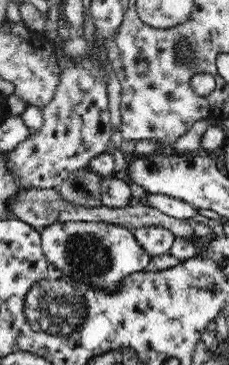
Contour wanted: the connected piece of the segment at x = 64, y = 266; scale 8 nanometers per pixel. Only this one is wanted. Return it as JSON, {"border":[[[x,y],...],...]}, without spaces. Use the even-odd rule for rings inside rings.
{"border":[[[68,221],[46,226],[41,233],[46,258],[64,274],[104,292],[118,292],[126,276],[148,270],[150,253],[140,246],[131,228],[100,222]]]}

